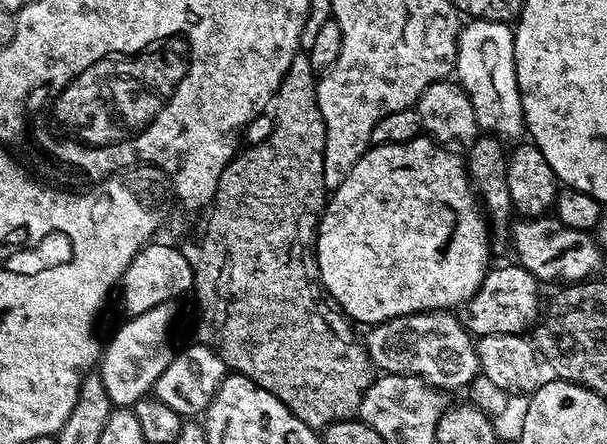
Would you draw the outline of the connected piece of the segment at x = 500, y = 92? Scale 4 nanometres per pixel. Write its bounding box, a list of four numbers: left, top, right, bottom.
[456,20,524,140]

